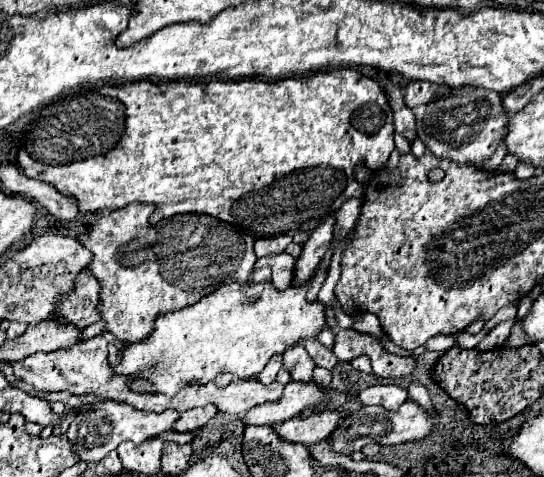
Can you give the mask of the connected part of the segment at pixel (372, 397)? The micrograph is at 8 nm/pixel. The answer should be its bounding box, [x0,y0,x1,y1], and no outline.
[358,386,408,410]

